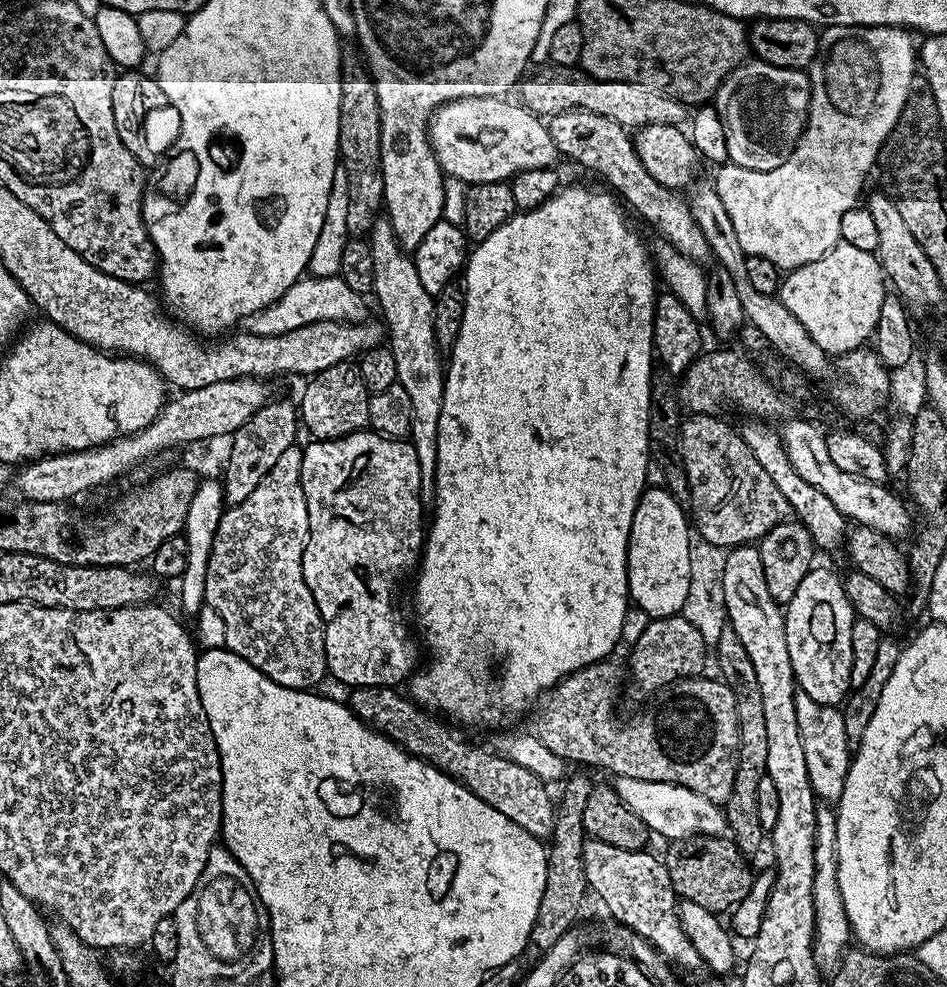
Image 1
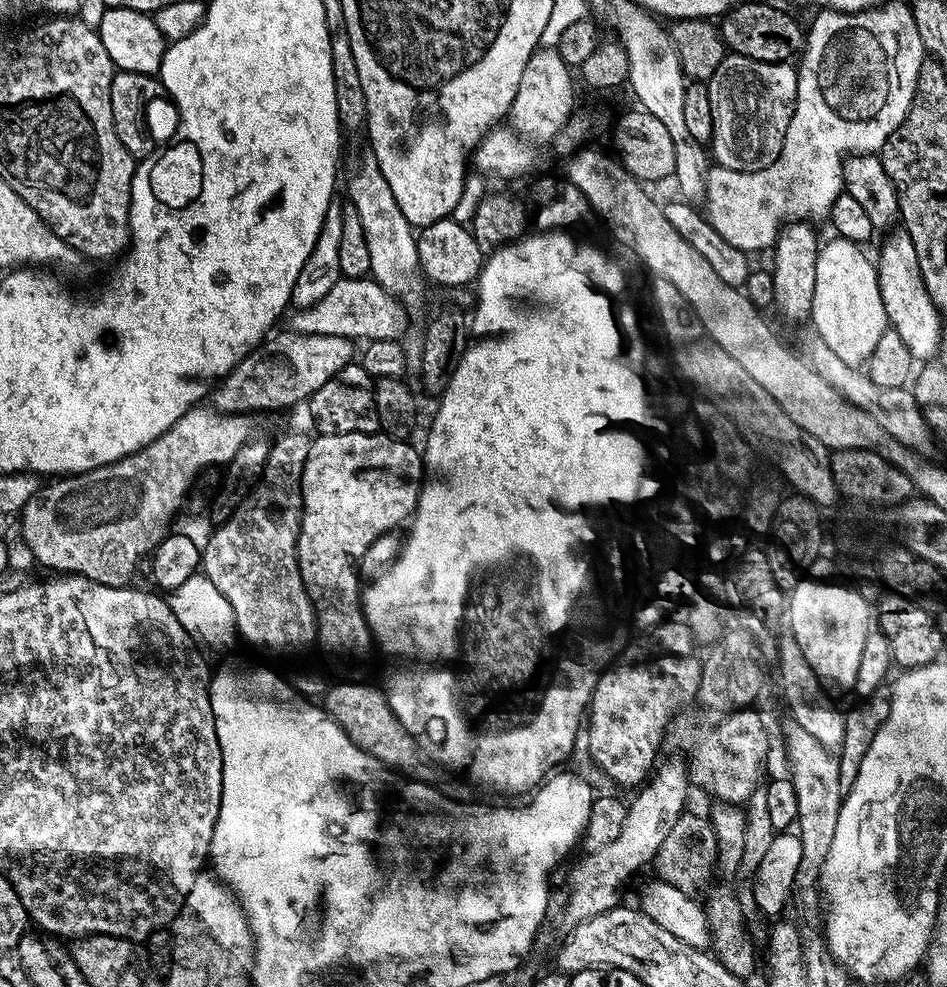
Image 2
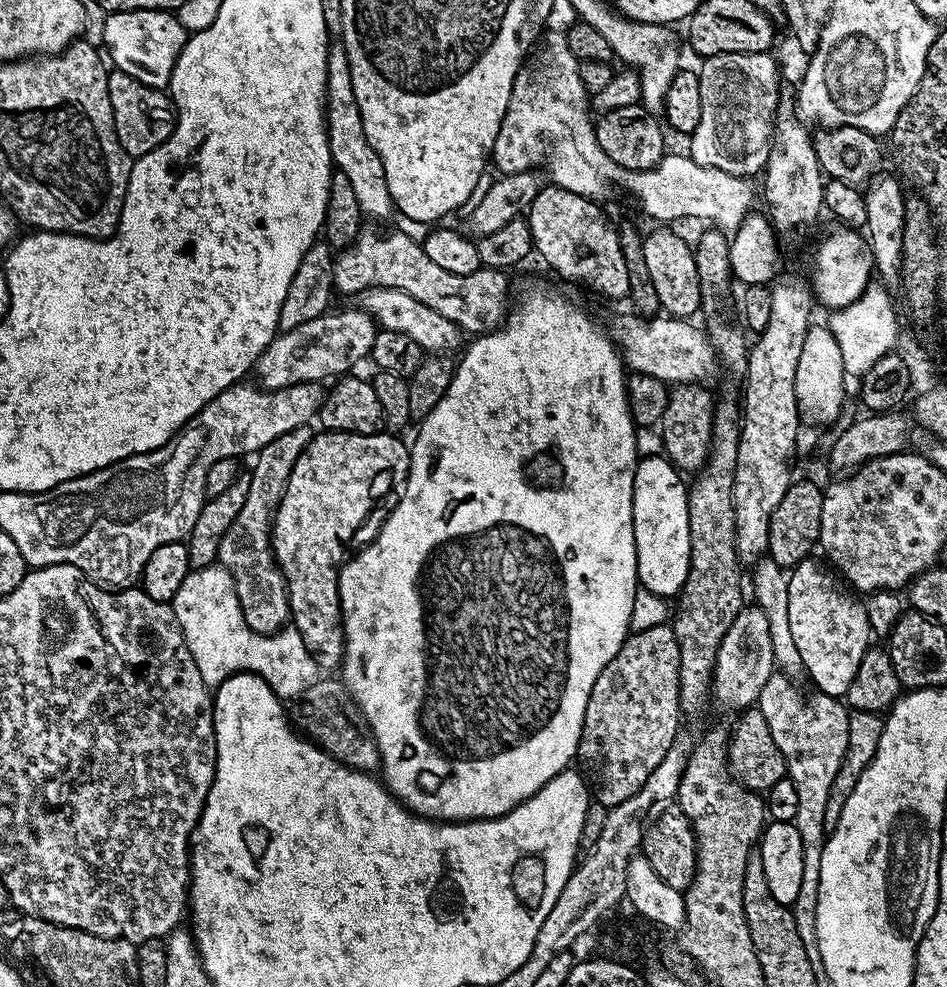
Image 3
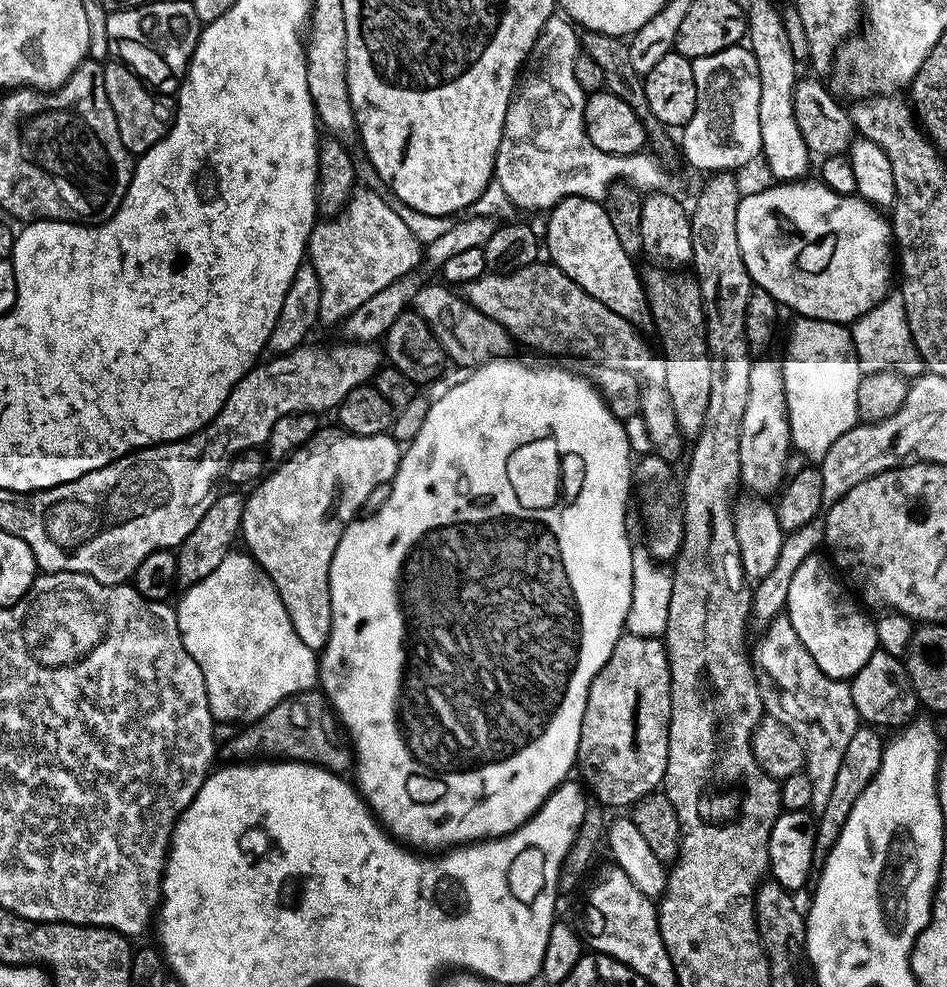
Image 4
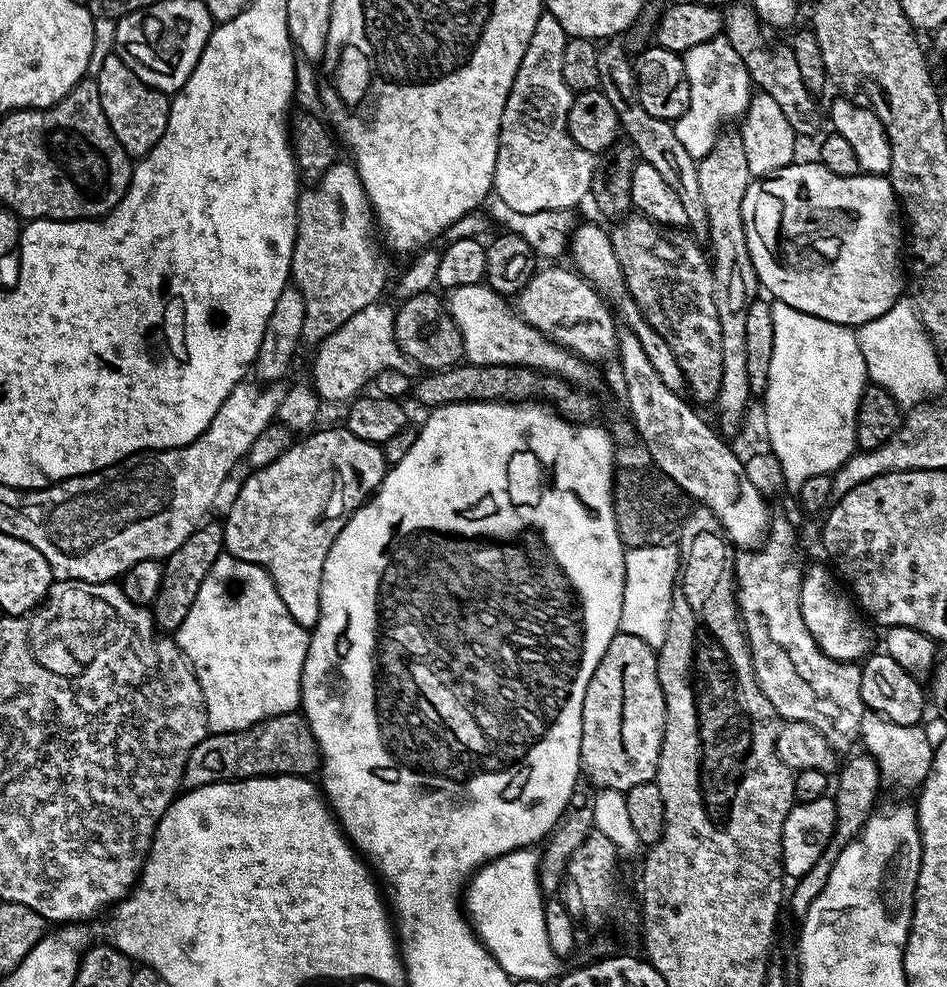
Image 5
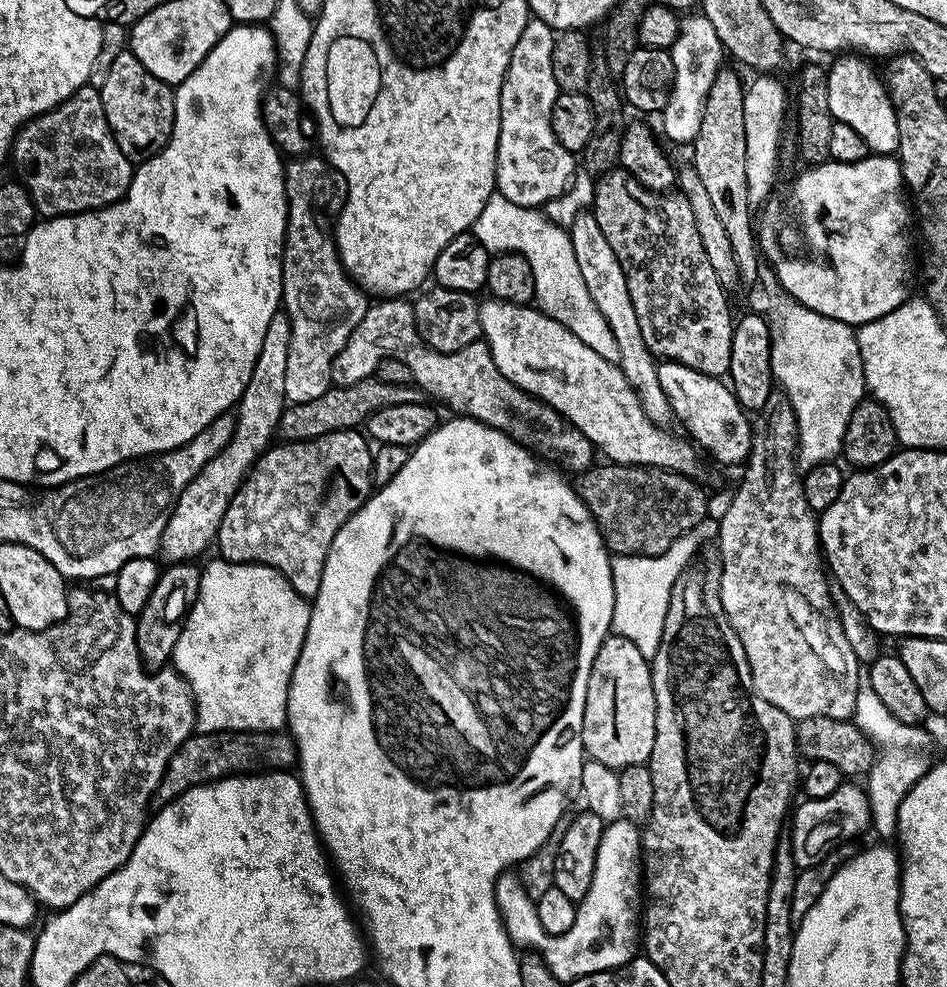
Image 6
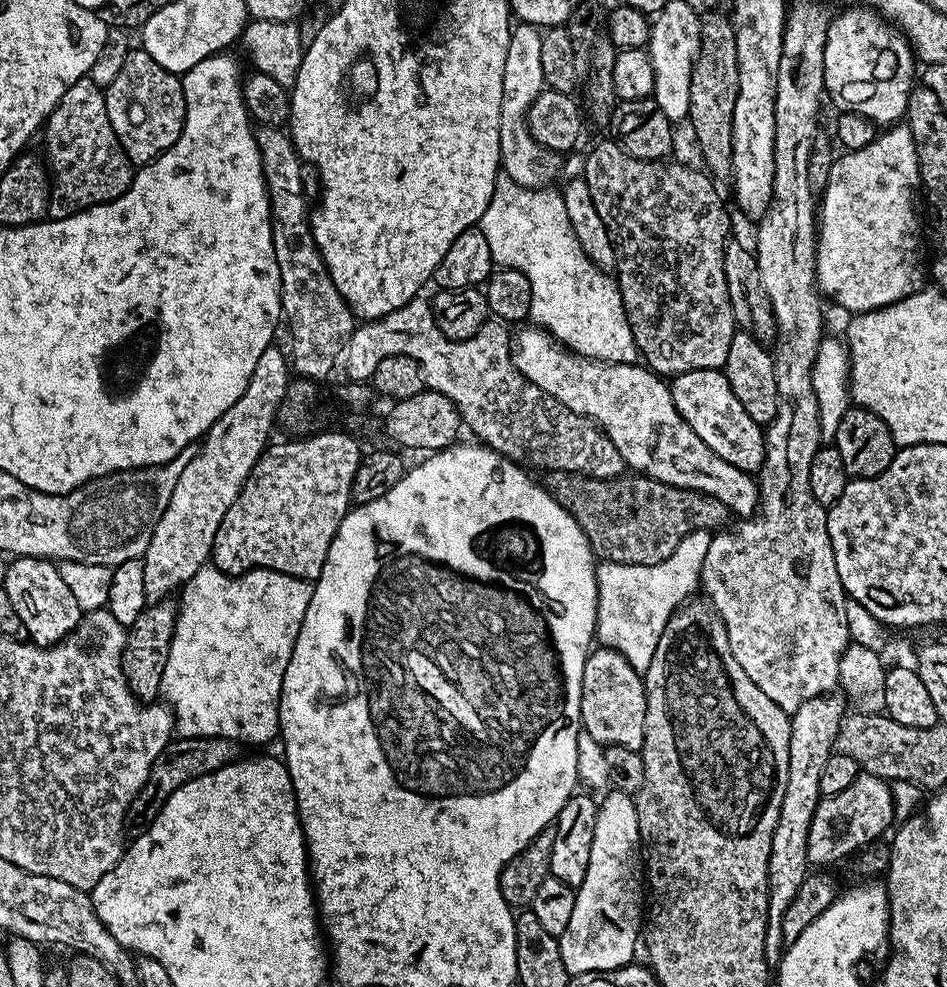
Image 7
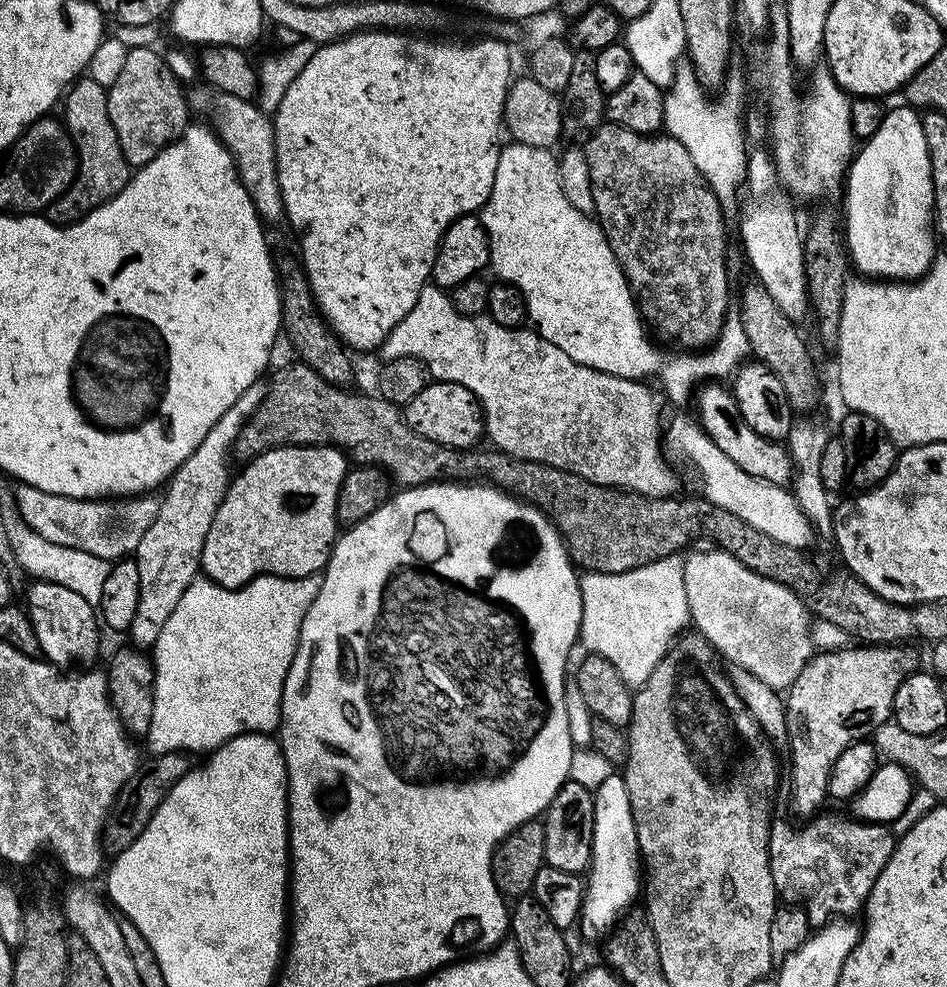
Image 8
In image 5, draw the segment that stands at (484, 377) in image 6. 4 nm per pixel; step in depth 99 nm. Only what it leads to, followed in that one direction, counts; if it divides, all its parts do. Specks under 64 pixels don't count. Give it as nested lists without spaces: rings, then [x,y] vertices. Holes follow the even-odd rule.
[[[377,302],[358,310],[350,322],[342,322],[334,334],[330,334],[315,349],[316,357],[312,360],[312,377],[310,383],[316,389],[321,401],[344,400],[351,401],[361,395],[370,382],[382,370],[393,368],[399,372],[411,373],[414,365],[404,351],[398,346],[394,334],[396,313],[384,302]]]

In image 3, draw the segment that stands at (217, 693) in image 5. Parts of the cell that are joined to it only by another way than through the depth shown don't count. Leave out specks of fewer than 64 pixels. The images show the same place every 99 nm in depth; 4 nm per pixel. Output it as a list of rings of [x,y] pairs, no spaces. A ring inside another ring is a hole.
[[[219,563],[189,571],[186,582],[178,586],[178,594],[174,594],[170,603],[178,626],[186,638],[186,646],[194,658],[194,666],[198,666],[198,674],[202,674],[202,682],[206,682],[209,690],[219,688],[222,682],[226,682],[226,678],[238,672],[252,672],[262,677],[272,687],[274,694],[281,698],[303,697],[308,692],[307,688],[315,686],[318,669],[314,658],[310,658],[310,650],[306,650],[306,642],[302,642],[302,634],[298,634],[294,626],[285,626],[278,632],[270,633],[250,630],[234,590],[234,578],[230,578],[228,571],[221,568]]]

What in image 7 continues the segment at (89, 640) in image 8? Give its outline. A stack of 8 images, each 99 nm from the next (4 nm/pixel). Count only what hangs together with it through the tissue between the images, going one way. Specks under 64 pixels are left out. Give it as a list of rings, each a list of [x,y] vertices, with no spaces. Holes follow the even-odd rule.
[[[18,556],[9,563],[6,578],[2,582],[6,594],[10,594],[10,602],[22,618],[27,639],[40,648],[48,648],[68,635],[80,625],[82,615],[74,594],[70,594],[70,586],[62,582],[59,567],[51,560],[41,560],[38,556]]]

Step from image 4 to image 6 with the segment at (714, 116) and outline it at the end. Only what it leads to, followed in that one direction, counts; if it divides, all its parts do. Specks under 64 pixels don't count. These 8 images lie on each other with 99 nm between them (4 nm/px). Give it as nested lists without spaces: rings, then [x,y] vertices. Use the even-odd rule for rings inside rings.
[[[688,14],[681,19],[680,33],[677,34],[670,51],[674,62],[674,82],[672,93],[662,113],[664,132],[674,143],[688,146],[696,139],[698,126],[702,126],[706,94],[710,94],[714,78],[725,67],[726,51],[713,23],[708,22],[703,14]]]

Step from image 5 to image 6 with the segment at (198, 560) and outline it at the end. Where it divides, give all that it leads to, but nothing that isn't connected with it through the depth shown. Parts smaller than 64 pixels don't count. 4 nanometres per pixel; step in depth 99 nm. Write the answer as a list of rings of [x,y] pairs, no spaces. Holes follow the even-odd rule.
[[[196,562],[168,564],[161,571],[158,582],[154,582],[154,590],[150,590],[146,606],[142,606],[140,615],[135,617],[138,654],[145,668],[159,670],[171,661],[174,646],[178,646],[178,634],[182,634],[184,629],[188,610],[198,598],[201,571],[201,565]]]

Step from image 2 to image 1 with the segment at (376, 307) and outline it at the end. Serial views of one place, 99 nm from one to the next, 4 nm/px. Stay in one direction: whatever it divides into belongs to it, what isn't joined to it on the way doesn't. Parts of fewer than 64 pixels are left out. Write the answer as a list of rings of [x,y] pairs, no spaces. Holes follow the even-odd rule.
[[[308,276],[296,281],[270,306],[256,312],[246,321],[247,331],[255,336],[277,336],[290,334],[298,326],[310,326],[310,322],[343,320],[345,324],[358,324],[369,319],[365,293],[355,292],[339,276]]]

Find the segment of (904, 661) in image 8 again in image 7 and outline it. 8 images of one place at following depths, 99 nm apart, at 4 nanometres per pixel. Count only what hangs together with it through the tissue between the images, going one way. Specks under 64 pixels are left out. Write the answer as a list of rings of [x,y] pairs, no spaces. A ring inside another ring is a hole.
[[[836,694],[815,696],[802,702],[802,706],[798,706],[798,710],[790,716],[790,770],[786,770],[786,794],[782,794],[782,810],[778,810],[778,826],[774,826],[774,838],[770,838],[770,862],[766,866],[766,958],[772,966],[779,965],[780,957],[786,951],[782,938],[782,918],[786,918],[786,910],[790,910],[794,894],[798,894],[802,882],[810,875],[810,822],[814,822],[814,810],[818,810],[822,799],[818,782],[822,778],[822,766],[826,766],[826,758],[830,758],[835,749],[836,735],[846,715],[845,701],[839,698]]]

